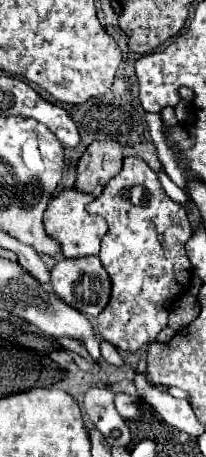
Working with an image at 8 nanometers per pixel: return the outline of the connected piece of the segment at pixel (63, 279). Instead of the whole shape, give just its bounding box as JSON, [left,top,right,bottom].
[51,256,111,316]

